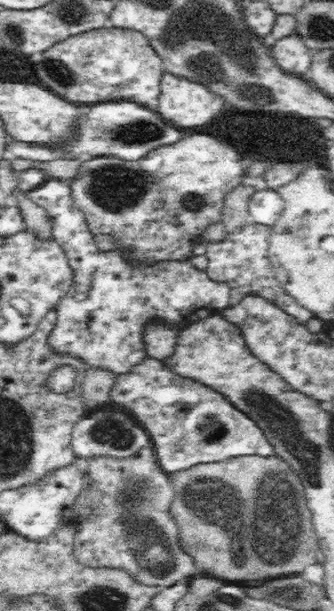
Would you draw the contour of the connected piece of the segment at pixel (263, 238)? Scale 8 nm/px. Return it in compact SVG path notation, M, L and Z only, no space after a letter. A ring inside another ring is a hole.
M252 221L236 232L230 232L229 237L222 242L207 243L207 258L209 265L207 274L210 278L227 282L231 287L231 302L238 302L246 292L254 292L275 303L282 310L288 311L288 314L295 316L300 323L306 323L313 312L310 312L304 306L300 306L290 295L284 292L280 287L272 263L268 256L268 247L270 245L270 236L272 227L256 224Z

